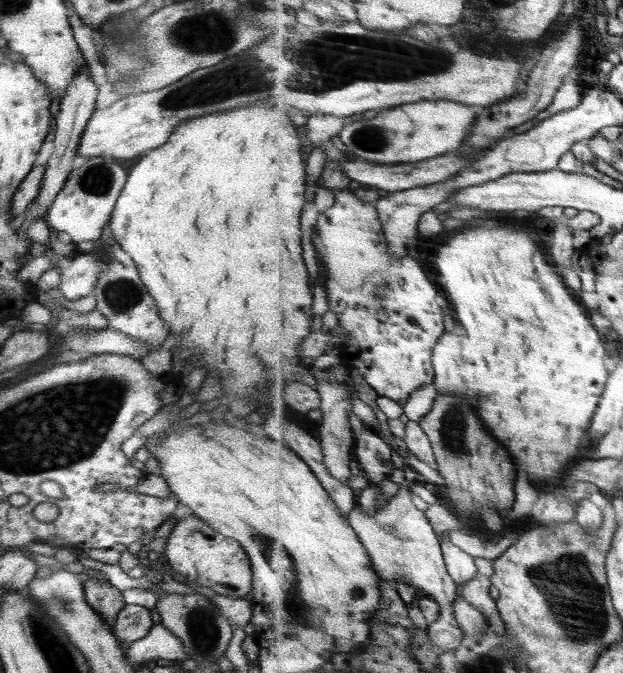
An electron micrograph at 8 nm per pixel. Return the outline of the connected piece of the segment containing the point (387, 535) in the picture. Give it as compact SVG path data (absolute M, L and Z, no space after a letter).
M405 480L398 495L376 515L367 516L365 512L354 509L349 521L360 535L362 542L371 554L374 566L383 579L408 579L419 586L421 593L432 596L441 604L441 616L438 622L430 626L430 638L433 644L448 650L458 650L464 642L465 632L457 620L454 603L459 599L458 582L450 576L443 542L430 524L426 511L414 505L412 493L416 481Z

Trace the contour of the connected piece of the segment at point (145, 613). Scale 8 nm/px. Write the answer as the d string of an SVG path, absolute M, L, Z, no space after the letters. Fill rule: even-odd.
M128 604L116 615L114 624L115 636L131 643L146 636L154 622L148 608L138 604Z

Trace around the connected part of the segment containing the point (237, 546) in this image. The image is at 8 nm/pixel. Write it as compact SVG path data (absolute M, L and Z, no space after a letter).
M196 516L176 519L168 537L165 554L177 577L180 576L191 584L206 586L219 595L233 598L242 598L252 590L249 556L242 545L237 540L216 532Z

